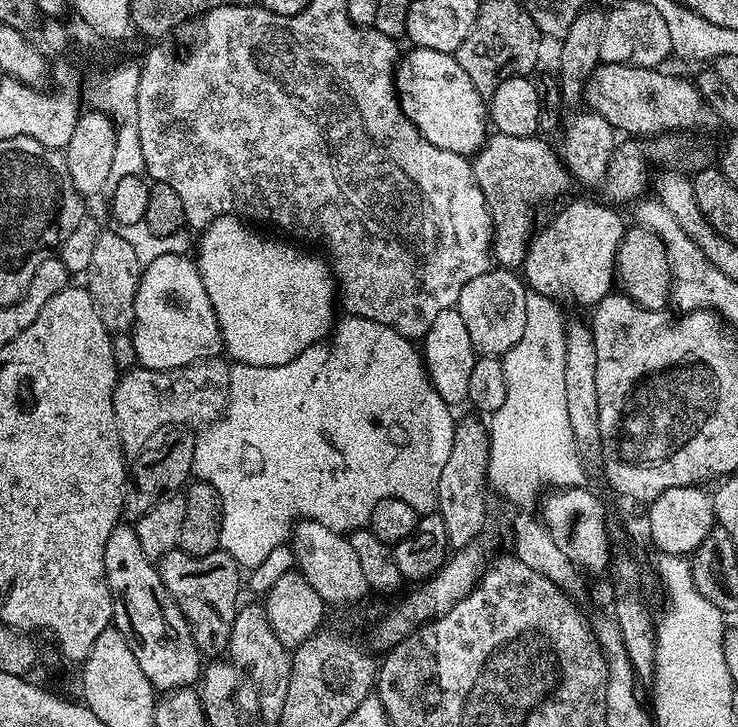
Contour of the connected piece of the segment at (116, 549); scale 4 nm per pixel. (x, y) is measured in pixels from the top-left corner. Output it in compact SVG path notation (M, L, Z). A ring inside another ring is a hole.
M121 522L110 530L104 561L108 589L112 595L114 626L122 638L126 638L130 650L134 650L134 658L138 658L142 674L146 674L152 687L161 693L195 685L202 676L202 653L188 635L183 619L175 611L164 612L160 605L156 596L167 597L168 591L160 577L159 567L142 551L138 534L131 523Z

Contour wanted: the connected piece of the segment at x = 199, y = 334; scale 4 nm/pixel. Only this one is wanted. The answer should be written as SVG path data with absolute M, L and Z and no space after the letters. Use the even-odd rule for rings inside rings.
M164 252L154 257L149 264L147 261L143 265L134 298L134 318L136 323L131 337L137 350L139 367L142 368L174 370L196 360L207 360L221 351L224 342L214 306L210 306L210 294L206 294L206 286L202 286L200 271L196 269L195 259L191 255L179 256L176 252Z

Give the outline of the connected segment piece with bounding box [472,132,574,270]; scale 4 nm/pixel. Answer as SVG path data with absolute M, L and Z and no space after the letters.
M496 132L489 135L472 160L474 178L482 190L492 215L492 255L495 263L509 270L523 269L528 245L532 243L536 203L560 196L574 177L563 159L539 135L511 136Z

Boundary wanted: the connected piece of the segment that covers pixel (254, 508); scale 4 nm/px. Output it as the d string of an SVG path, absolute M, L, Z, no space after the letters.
M344 314L335 321L327 338L302 350L302 354L282 366L231 365L228 406L219 420L212 421L197 435L192 471L196 480L204 480L218 490L224 511L220 548L230 553L241 569L256 568L269 557L270 550L284 546L292 535L294 522L299 519L317 520L330 530L351 534L358 528L368 527L374 506L386 498L402 498L402 502L410 502L410 506L421 514L437 511L438 478L442 478L442 466L446 466L446 458L450 458L454 416L448 413L451 412L449 405L434 390L421 353L417 345L415 348L412 344L415 343L409 337L390 330L390 326L382 326L382 322L370 322L370 318Z

